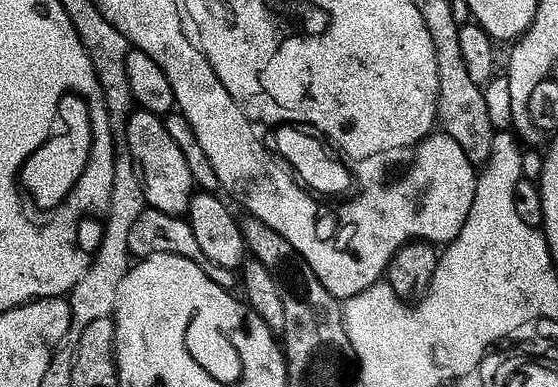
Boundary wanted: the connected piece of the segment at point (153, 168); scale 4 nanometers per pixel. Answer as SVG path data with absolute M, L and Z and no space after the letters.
M137 110L129 117L126 126L127 148L136 164L136 172L144 185L144 199L151 208L162 211L166 215L184 217L192 207L192 199L198 186L190 166L186 163L186 156L182 149L174 142L163 118L153 113Z

